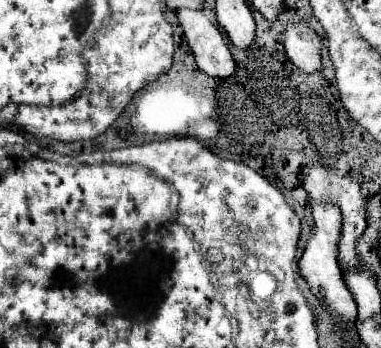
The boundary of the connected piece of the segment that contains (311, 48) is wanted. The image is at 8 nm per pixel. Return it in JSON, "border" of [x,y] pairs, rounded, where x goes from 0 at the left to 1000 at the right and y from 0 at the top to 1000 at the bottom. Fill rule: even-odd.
{"border":[[[795,63],[753,69],[743,92],[743,132],[753,167],[795,207],[827,207],[843,195],[837,103]]]}

